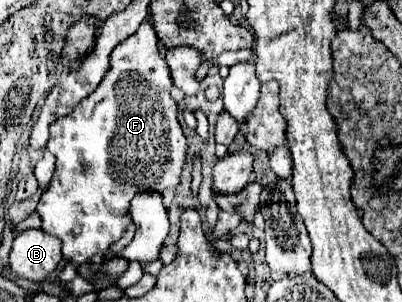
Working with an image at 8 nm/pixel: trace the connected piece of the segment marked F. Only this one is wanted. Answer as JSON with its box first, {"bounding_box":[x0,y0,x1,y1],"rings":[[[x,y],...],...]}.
{"bounding_box":[36,16,188,282],"rings":[[[148,16],[130,38],[112,50],[110,68],[98,88],[86,96],[72,114],[52,122],[48,150],[56,158],[56,170],[48,190],[36,206],[36,212],[42,218],[42,230],[62,240],[62,258],[66,260],[60,270],[62,282],[72,282],[78,276],[80,264],[88,264],[96,254],[106,254],[110,246],[122,238],[132,222],[132,216],[128,216],[128,204],[136,192],[148,192],[148,188],[164,192],[166,188],[178,186],[188,142],[178,120],[178,104],[170,92],[170,68],[158,52],[158,38]]]}

